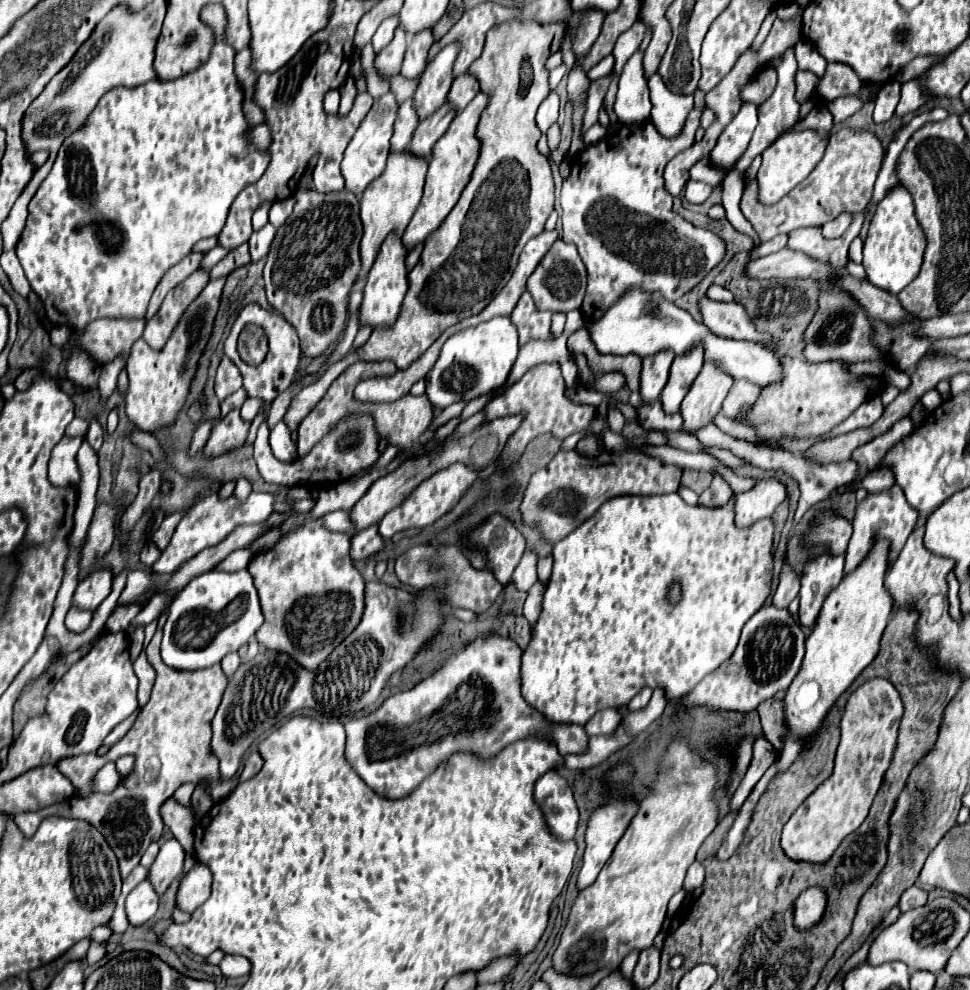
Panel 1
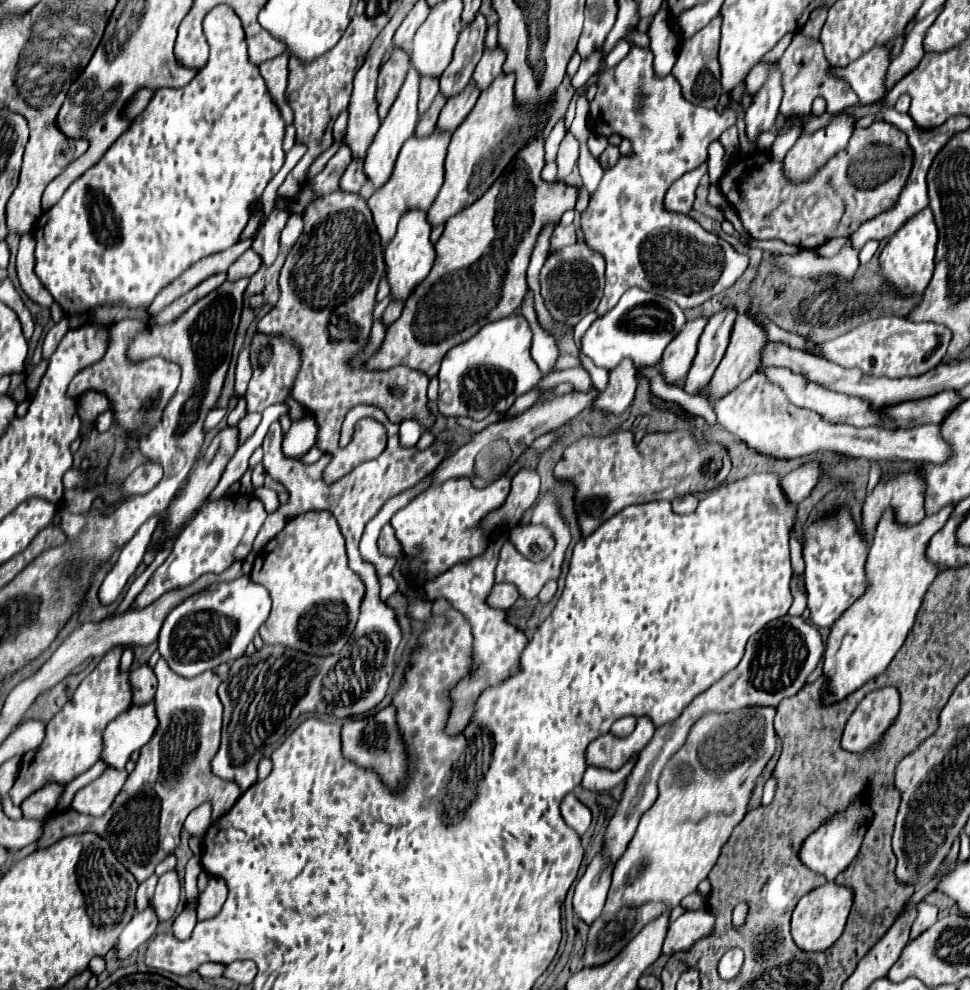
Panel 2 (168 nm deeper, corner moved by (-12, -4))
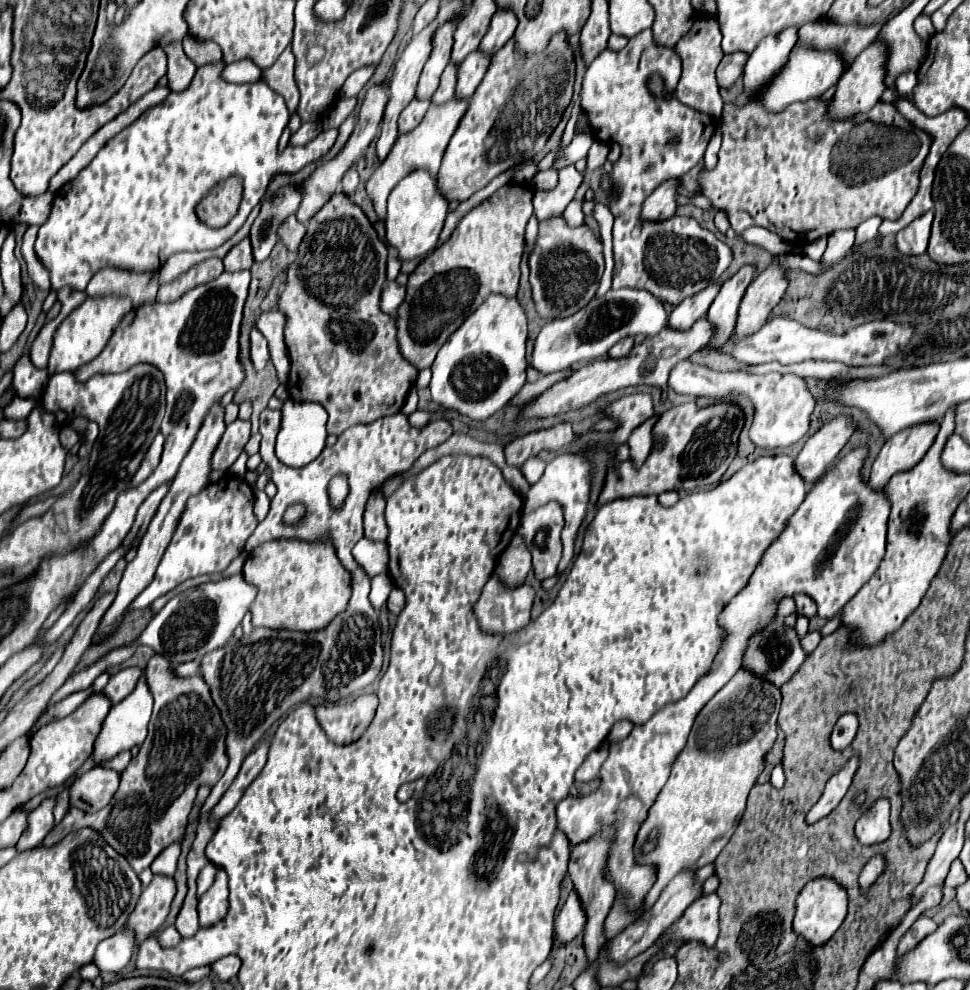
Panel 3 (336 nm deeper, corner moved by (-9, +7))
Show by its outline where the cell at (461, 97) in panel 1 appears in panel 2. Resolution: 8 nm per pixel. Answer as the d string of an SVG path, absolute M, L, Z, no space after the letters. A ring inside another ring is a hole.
M497 47L497 49L485 49L485 53L483 53L483 57L477 63L475 73L473 73L475 85L479 89L487 89L489 83L501 73L503 61L505 61L505 51L501 47Z

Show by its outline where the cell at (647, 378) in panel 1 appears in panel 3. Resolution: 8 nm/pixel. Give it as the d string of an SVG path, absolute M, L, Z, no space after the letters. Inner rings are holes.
M712 284L712 286L708 286L706 290L698 292L698 296L686 298L682 304L678 304L678 306L672 310L670 320L668 320L668 326L672 326L672 328L682 328L682 330L692 328L692 324L694 324L698 318L706 316L706 312L708 312L712 300L716 298L718 290L720 290L720 286L714 286L714 284Z

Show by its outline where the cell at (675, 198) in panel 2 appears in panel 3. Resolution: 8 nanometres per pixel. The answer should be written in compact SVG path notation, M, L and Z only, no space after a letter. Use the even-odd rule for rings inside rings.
M680 178L662 182L642 204L642 216L648 220L666 220L676 214L678 208L678 190L682 182Z

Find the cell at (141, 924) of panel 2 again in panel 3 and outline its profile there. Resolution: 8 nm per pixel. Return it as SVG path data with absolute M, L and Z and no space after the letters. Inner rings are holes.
M124 926L120 932L98 944L94 964L102 972L120 972L130 962L134 948L136 948L134 932L130 932L130 928Z

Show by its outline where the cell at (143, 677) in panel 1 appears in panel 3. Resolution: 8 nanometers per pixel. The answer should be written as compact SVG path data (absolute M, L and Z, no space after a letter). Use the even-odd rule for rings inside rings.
M136 666L134 668L124 668L118 674L110 676L110 682L106 684L106 688L102 692L112 700L112 704L118 704L120 700L124 700L134 690L140 674L142 674L142 670L136 668Z

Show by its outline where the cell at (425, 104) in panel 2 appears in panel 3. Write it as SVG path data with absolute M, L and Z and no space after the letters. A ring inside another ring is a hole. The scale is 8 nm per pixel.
M414 98L414 100L402 110L402 114L400 114L400 120L398 120L398 130L400 130L400 134L412 130L414 126L418 126L418 122L424 118L428 106L430 106L430 100L418 100L418 98Z

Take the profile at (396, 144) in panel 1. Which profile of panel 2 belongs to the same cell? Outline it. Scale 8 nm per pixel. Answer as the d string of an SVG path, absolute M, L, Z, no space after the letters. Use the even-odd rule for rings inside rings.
M437 93L437 97L435 97L433 105L429 107L429 111L419 119L419 125L417 125L417 129L415 129L417 135L425 137L425 135L431 135L431 133L435 131L435 125L437 125L439 113L441 113L441 109L443 109L445 103L447 103L447 97L441 95L441 93Z

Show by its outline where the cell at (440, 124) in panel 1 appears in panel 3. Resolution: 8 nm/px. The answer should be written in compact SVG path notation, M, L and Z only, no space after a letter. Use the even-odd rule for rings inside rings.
M472 52L460 66L458 66L458 82L456 82L456 98L470 98L478 84L482 82L486 68L490 64L490 56L482 52Z

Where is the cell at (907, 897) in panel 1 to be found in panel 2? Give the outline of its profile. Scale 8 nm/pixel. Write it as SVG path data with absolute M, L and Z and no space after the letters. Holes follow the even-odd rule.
M921 901L921 907L917 907L917 911L919 911L919 915L917 915L917 919L911 927L911 937L909 939L919 937L921 933L925 933L937 921L937 907Z

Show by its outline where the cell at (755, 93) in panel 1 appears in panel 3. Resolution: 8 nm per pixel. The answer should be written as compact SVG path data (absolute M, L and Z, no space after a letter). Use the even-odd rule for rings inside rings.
M644 30L638 36L630 38L626 48L620 52L604 50L600 52L590 68L586 70L584 82L582 82L582 110L588 114L588 122L592 126L594 138L602 142L618 142L622 148L620 158L612 164L610 174L602 174L602 190L610 196L610 212L614 214L614 274L612 274L612 288L644 288L652 292L654 296L662 298L670 304L680 304L684 298L694 296L714 284L730 266L734 254L732 250L714 236L708 228L700 226L698 220L688 216L672 216L670 220L652 222L640 216L642 202L654 188L658 188L662 182L684 176L690 168L694 168L706 150L706 144L716 130L716 122L712 116L706 116L704 112L696 112L694 108L686 108L676 96L676 84L680 80L680 58L672 48L658 48L652 38L652 30ZM652 74L660 74L668 94L666 96L654 96L648 88L648 78ZM678 136L678 144L670 144L670 140Z

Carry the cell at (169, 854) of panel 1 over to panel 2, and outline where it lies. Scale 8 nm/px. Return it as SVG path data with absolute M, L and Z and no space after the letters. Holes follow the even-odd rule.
M169 871L159 877L155 895L151 899L151 907L155 909L159 921L169 921L175 915L175 909L179 905L179 891L181 891L181 883L175 871Z

